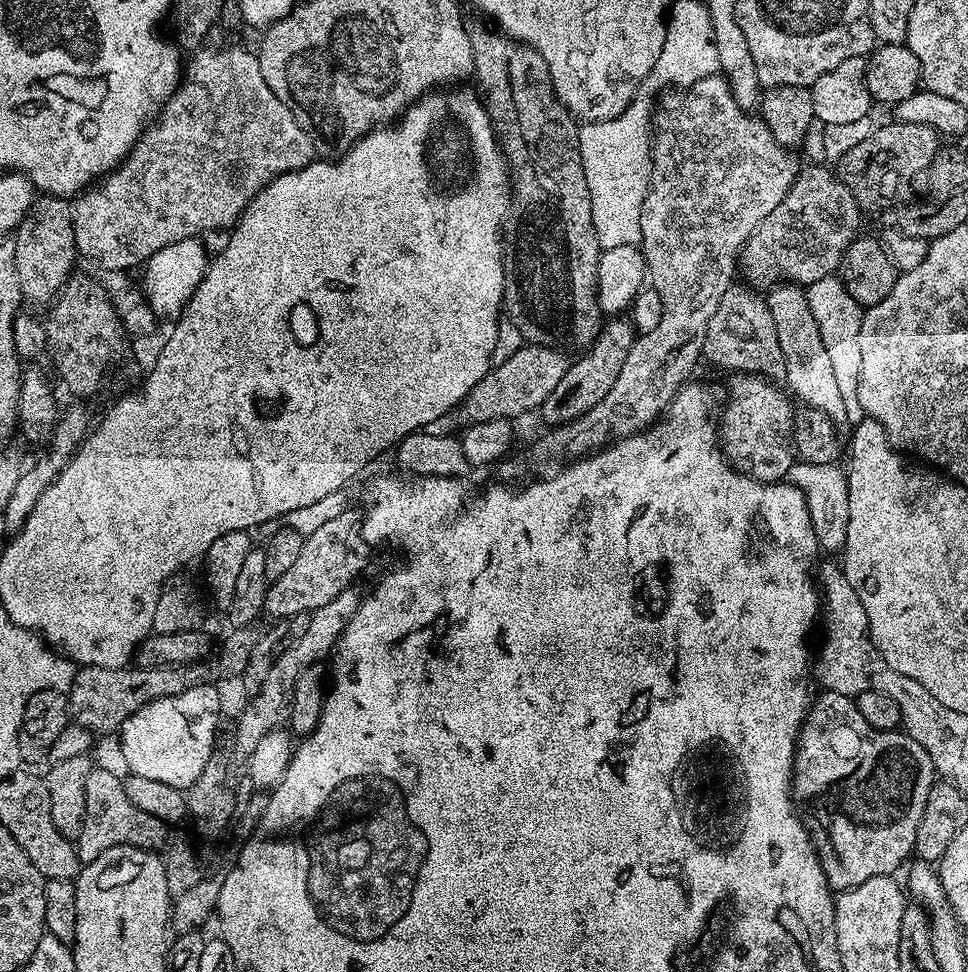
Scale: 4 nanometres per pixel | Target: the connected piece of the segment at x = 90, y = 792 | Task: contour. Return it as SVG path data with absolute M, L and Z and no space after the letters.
M93 767L90 778L86 778L86 814L82 822L82 834L74 842L81 865L94 862L100 852L119 844L160 850L165 847L169 836L169 829L161 820L138 810L138 806L126 798L124 781L119 775L116 777L108 768Z

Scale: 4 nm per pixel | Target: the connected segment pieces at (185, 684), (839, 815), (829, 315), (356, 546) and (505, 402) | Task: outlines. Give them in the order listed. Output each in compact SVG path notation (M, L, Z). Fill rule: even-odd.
M236 626L224 640L220 649L207 662L199 664L178 664L170 668L141 668L125 666L122 668L103 668L102 666L84 666L77 671L70 689L70 712L75 723L88 728L94 734L100 732L119 733L120 727L142 706L158 698L170 698L190 690L194 686L240 678L246 670L246 664L256 647L262 641L262 635L256 626Z
M821 691L819 695L817 700L815 697L811 701L808 715L804 718L804 725L800 728L800 735L796 738L792 798L810 829L812 843L816 845L816 850L820 854L820 865L824 867L829 888L841 893L848 891L849 888L862 886L864 882L870 882L870 878L875 876L892 876L900 867L900 871L905 867L906 861L913 855L918 834L918 822L922 822L922 810L926 810L926 798L930 798L930 790L937 775L936 768L930 762L930 754L926 754L926 750L922 750L922 746L914 738L908 736L905 731L879 732L874 730L874 726L870 726L870 722L866 722L866 718L862 718L862 714L858 714L855 699L827 691Z
M835 275L822 278L807 285L810 310L814 310L814 322L818 322L818 334L830 353L830 363L837 370L837 383L845 399L847 425L855 426L866 417L858 401L858 377L862 370L862 353L858 346L858 334L862 326L862 309L846 290L846 286Z
M348 508L345 512L340 512L337 516L322 521L312 533L307 533L296 561L286 570L286 574L282 574L282 578L269 583L268 593L264 599L264 612L267 615L284 616L283 618L291 618L299 612L311 614L317 612L322 606L326 606L326 602L334 602L334 598L338 598L338 594L353 587L352 579L367 566L368 552L370 552L370 545L362 534L363 525L361 513L357 509L355 512L354 509Z
M525 343L524 348L512 352L504 361L489 368L487 374L466 394L458 413L465 425L490 422L494 418L512 420L523 412L535 413L540 403L562 382L570 360L561 349L547 348L541 344ZM500 364L500 365L499 365Z

